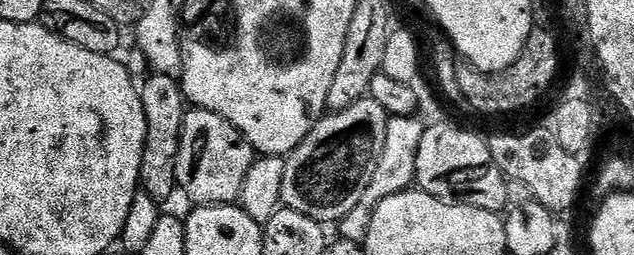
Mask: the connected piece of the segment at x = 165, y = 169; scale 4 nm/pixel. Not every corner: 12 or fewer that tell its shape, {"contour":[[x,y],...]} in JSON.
{"contour":[[172,75],[140,84],[147,137],[140,190],[158,205],[177,186],[187,100]]}

